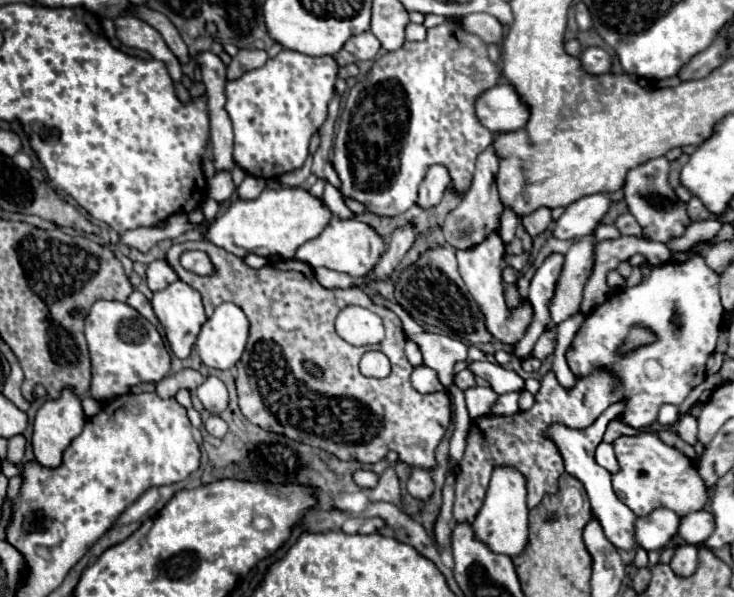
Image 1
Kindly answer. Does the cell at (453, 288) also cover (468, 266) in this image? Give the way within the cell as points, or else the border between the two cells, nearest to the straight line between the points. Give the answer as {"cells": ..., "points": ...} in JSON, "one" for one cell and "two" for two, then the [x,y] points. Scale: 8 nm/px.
{"cells":"two","points":[[456,252],[460,276],[470,296],[477,302],[481,313],[483,313],[485,327],[494,340]]}

